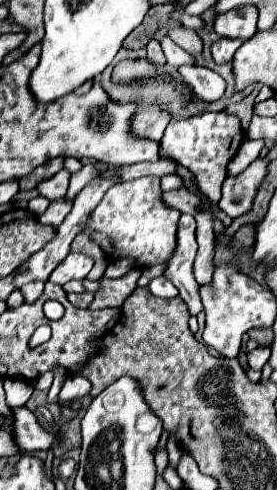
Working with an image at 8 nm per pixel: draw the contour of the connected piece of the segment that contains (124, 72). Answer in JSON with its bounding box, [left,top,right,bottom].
[113,60,159,82]

